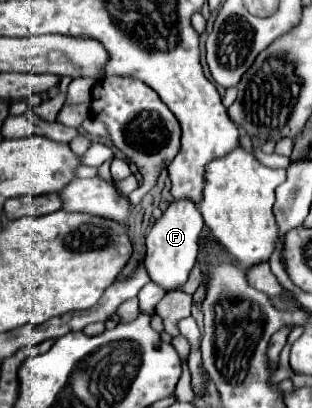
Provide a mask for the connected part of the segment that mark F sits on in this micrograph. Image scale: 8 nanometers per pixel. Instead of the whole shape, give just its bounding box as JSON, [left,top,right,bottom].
[145,199,203,291]

